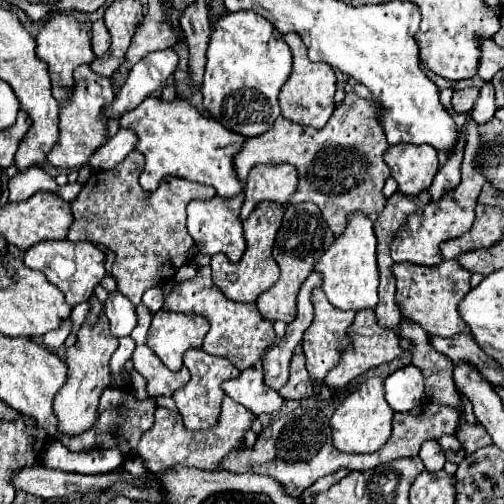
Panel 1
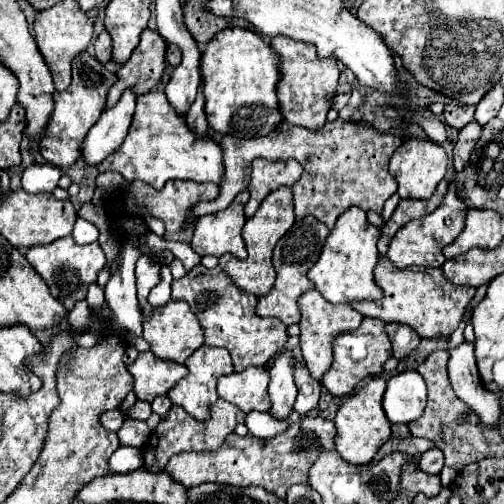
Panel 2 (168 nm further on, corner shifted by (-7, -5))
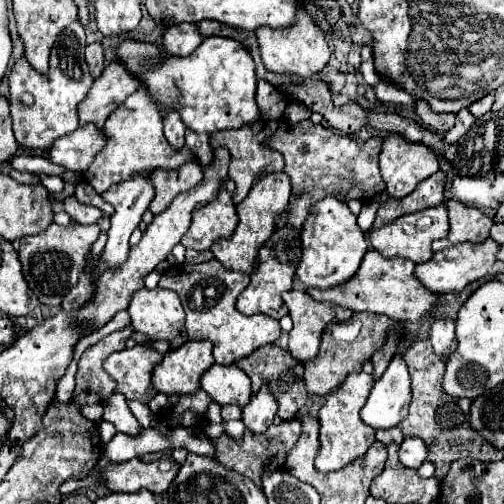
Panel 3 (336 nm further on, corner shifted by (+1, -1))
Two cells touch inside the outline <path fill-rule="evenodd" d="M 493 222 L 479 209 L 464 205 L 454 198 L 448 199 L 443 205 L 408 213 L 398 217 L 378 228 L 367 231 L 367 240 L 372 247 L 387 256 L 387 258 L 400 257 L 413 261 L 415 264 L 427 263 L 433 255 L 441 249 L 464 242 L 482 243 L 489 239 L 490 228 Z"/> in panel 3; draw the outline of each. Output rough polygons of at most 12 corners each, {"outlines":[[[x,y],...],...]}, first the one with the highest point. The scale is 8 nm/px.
{"outlines":[[[454,198],[447,236],[433,252],[464,242],[489,239],[490,217]],[[445,204],[371,228],[367,240],[387,258],[430,261],[447,236]]]}

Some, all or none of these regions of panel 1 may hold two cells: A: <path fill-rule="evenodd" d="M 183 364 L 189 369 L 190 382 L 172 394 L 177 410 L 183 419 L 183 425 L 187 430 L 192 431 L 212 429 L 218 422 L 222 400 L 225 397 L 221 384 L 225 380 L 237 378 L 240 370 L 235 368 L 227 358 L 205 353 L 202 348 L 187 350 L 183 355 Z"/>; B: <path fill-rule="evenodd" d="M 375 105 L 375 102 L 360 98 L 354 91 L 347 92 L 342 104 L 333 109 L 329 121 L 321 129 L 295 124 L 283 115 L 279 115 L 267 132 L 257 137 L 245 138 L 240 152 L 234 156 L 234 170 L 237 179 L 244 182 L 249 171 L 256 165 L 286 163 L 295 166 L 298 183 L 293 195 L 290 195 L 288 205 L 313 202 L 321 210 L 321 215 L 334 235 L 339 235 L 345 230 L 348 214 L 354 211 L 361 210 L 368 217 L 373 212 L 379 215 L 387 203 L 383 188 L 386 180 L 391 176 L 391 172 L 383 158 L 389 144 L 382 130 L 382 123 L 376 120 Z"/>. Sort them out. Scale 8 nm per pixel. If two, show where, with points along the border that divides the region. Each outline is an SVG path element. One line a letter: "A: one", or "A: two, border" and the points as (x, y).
A: one
B: one

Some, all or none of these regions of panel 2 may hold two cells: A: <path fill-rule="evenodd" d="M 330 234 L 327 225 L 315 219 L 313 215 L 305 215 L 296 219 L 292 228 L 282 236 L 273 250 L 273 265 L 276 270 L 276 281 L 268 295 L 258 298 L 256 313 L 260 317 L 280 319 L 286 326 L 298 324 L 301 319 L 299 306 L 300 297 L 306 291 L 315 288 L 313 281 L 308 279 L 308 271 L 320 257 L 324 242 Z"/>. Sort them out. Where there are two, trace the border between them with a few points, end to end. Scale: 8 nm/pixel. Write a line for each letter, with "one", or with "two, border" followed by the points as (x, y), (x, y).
A: one

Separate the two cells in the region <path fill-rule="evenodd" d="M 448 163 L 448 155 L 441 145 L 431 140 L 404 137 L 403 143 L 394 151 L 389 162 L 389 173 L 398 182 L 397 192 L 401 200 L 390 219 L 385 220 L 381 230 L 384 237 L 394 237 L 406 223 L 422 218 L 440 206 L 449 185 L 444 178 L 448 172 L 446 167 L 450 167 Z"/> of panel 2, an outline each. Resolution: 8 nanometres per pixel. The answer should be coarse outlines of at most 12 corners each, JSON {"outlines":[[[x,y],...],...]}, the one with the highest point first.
{"outlines":[[[404,137],[389,162],[401,199],[428,200],[449,159],[431,140]],[[445,178],[432,197],[401,199],[381,234],[394,237],[401,227],[440,206],[449,182]]]}

